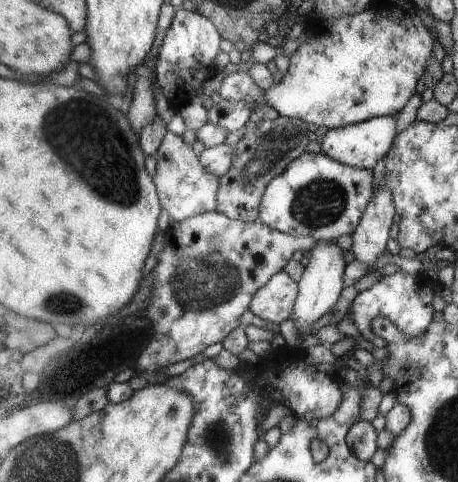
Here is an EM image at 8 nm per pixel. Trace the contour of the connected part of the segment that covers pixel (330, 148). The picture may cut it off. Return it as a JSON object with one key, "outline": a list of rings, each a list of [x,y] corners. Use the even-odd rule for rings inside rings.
{"outline":[[[377,116],[346,126],[329,128],[321,139],[321,147],[322,152],[335,161],[356,168],[373,169],[374,165],[390,152],[393,143],[397,140],[397,135],[396,116]]]}

